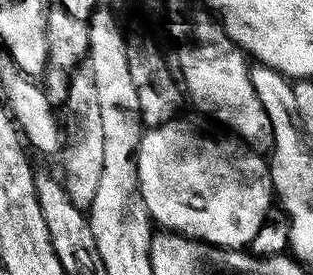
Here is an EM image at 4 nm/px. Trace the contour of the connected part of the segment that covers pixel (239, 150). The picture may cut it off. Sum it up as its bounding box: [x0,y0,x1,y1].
[136,119,274,249]

